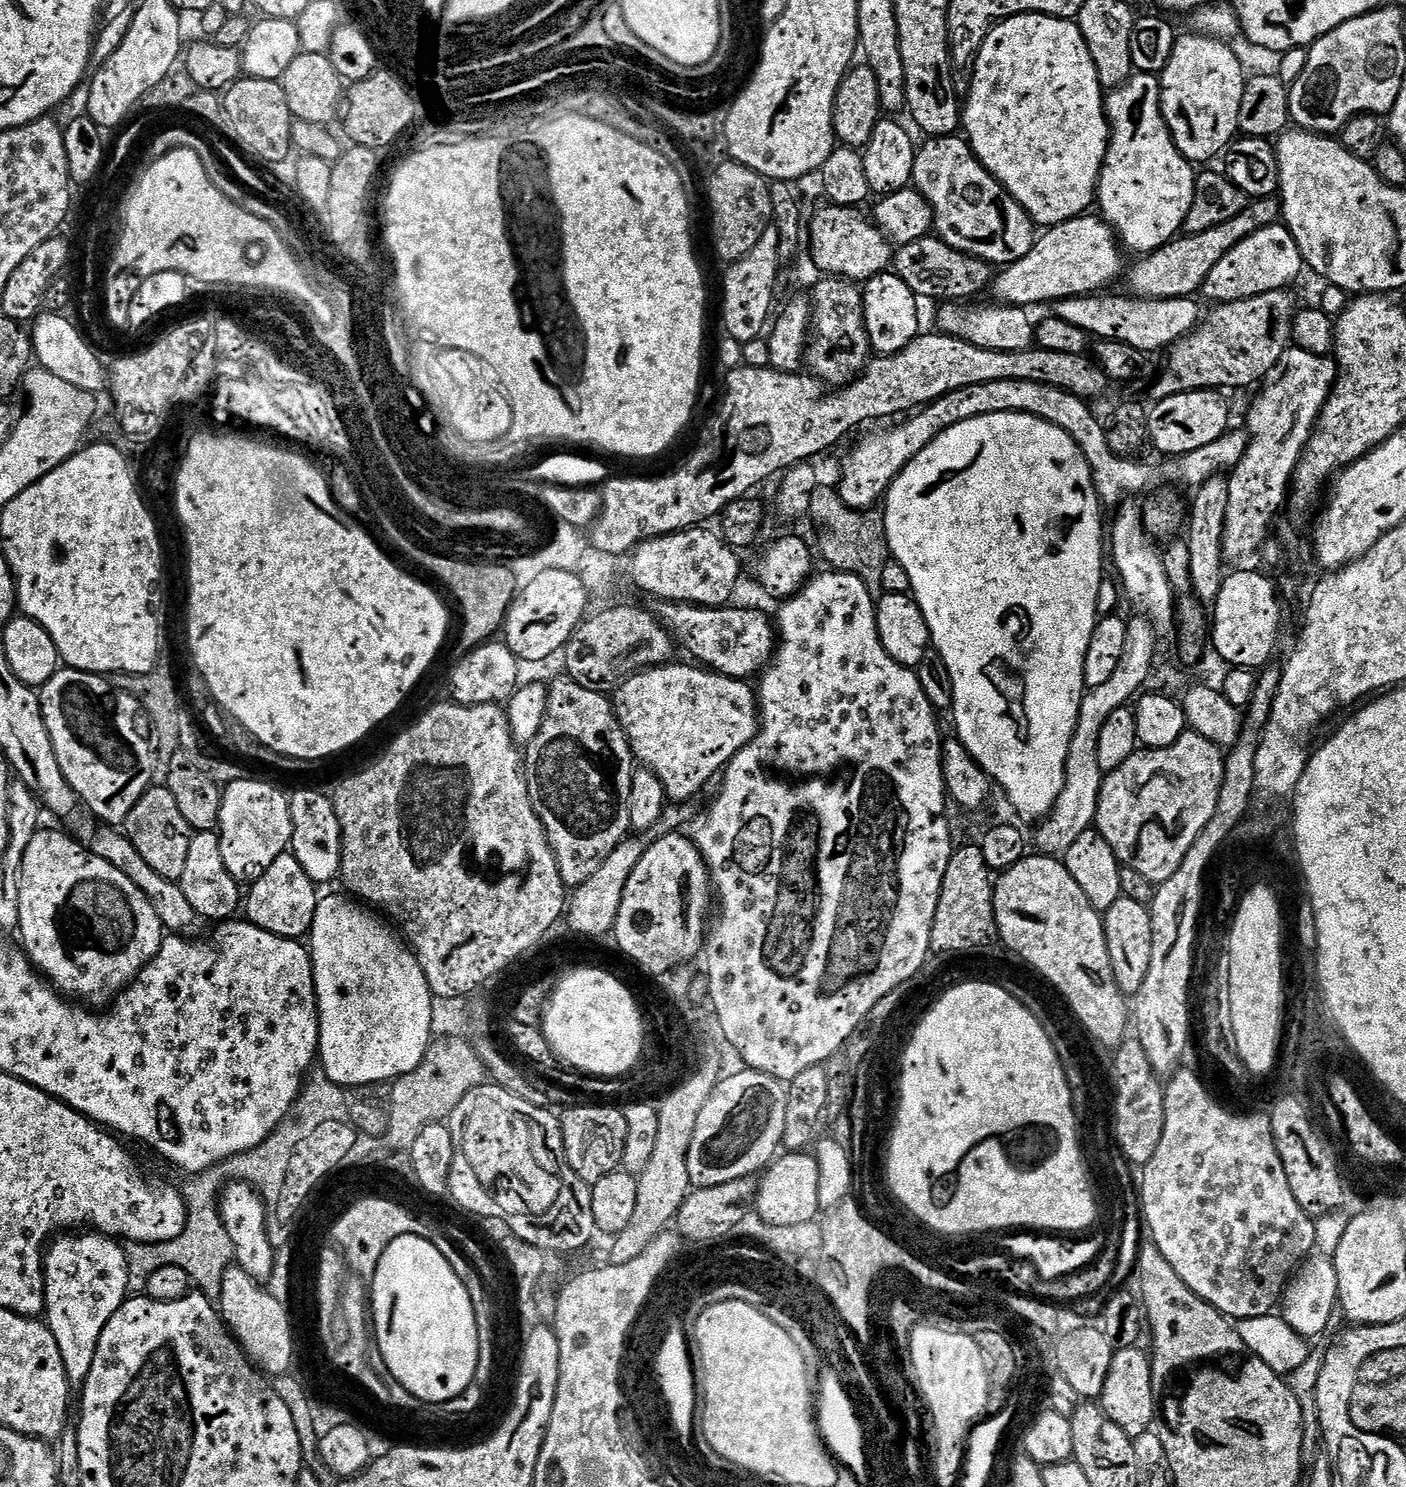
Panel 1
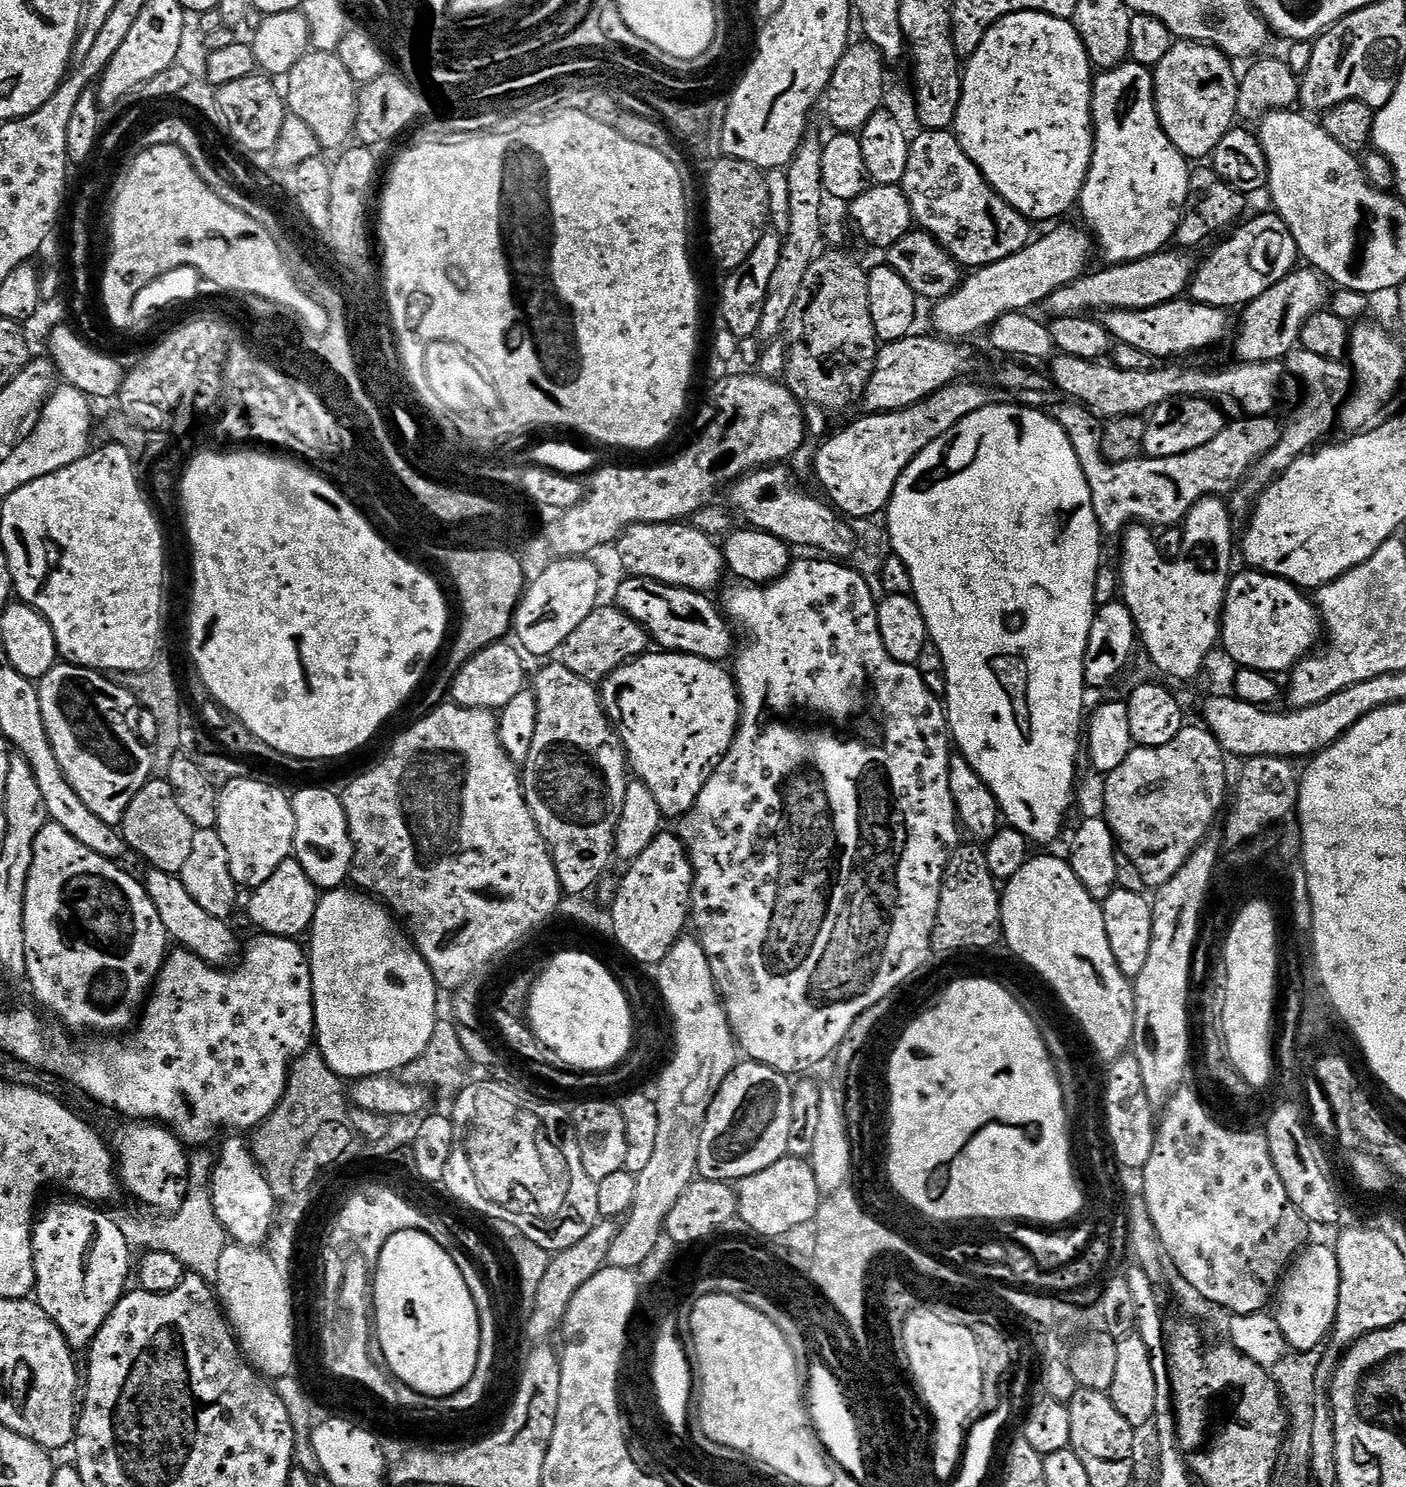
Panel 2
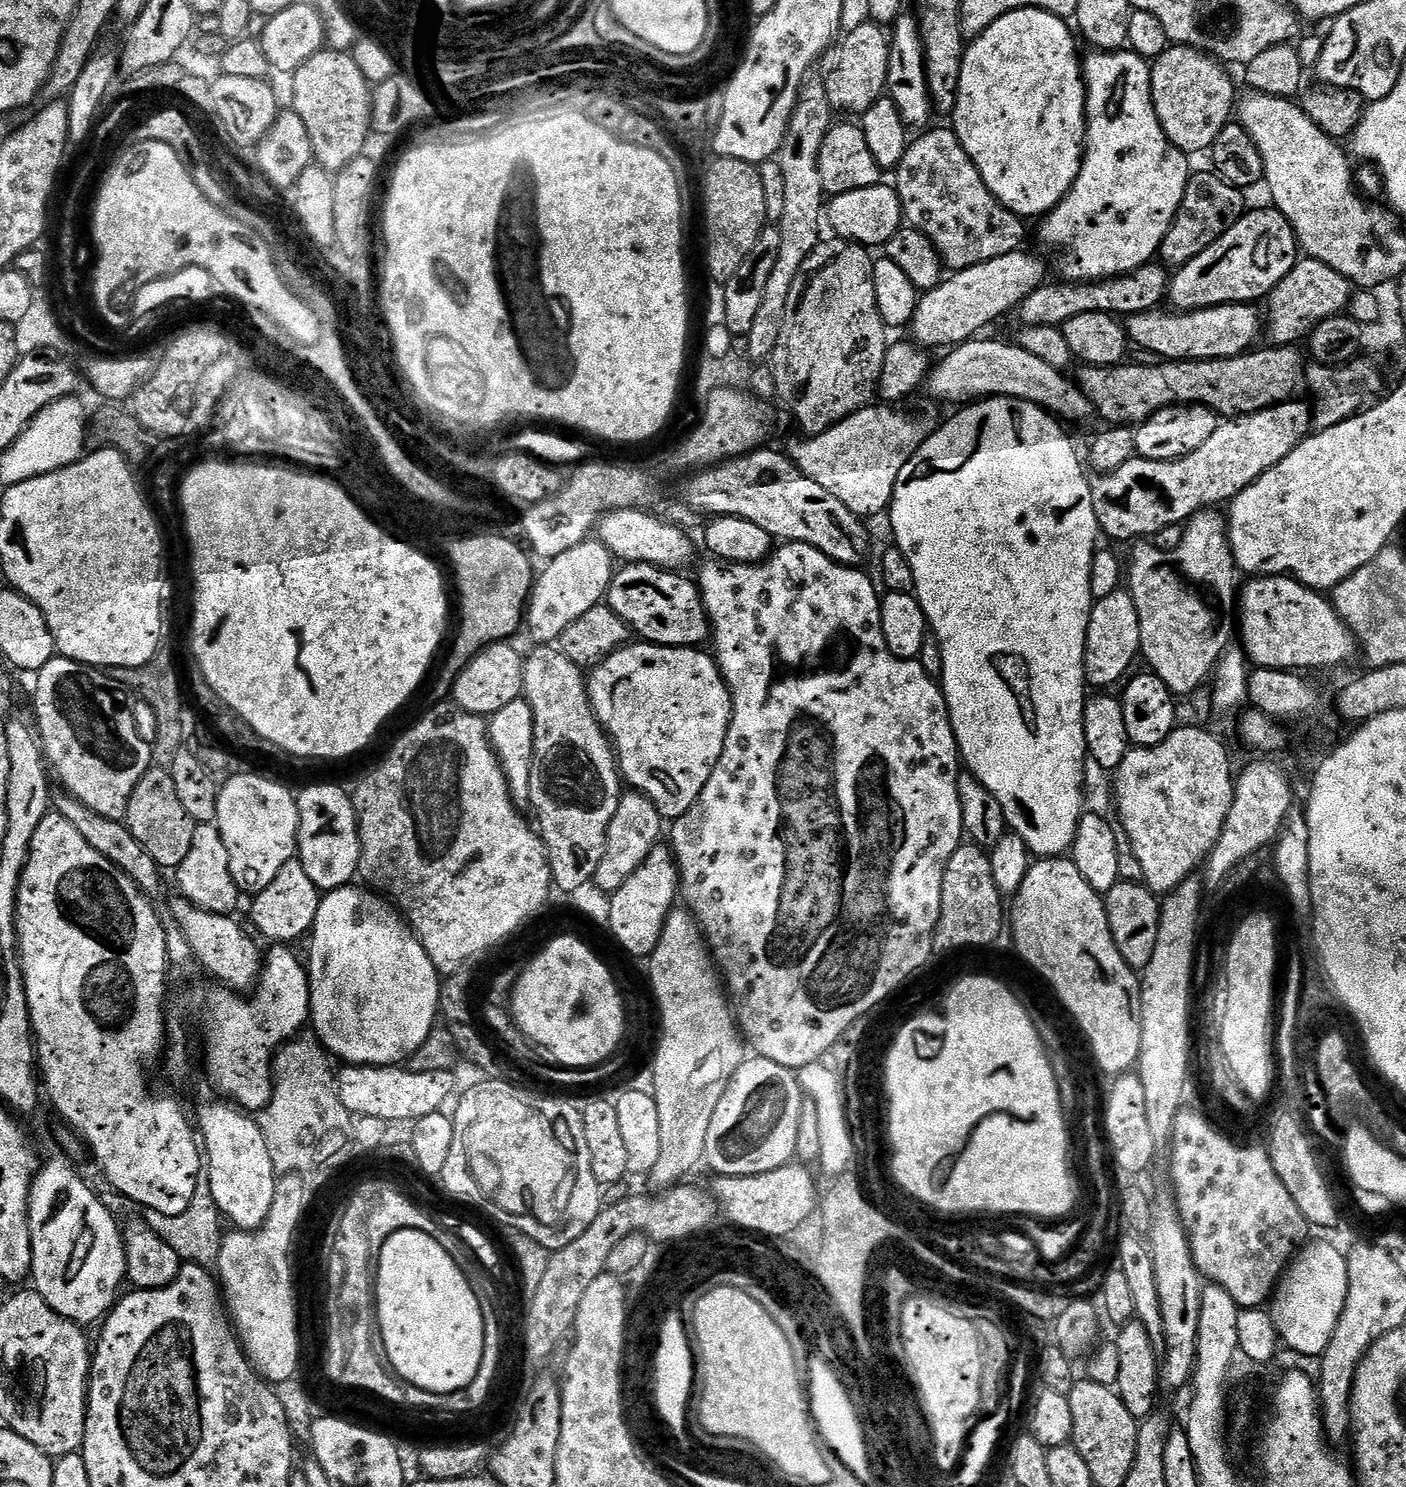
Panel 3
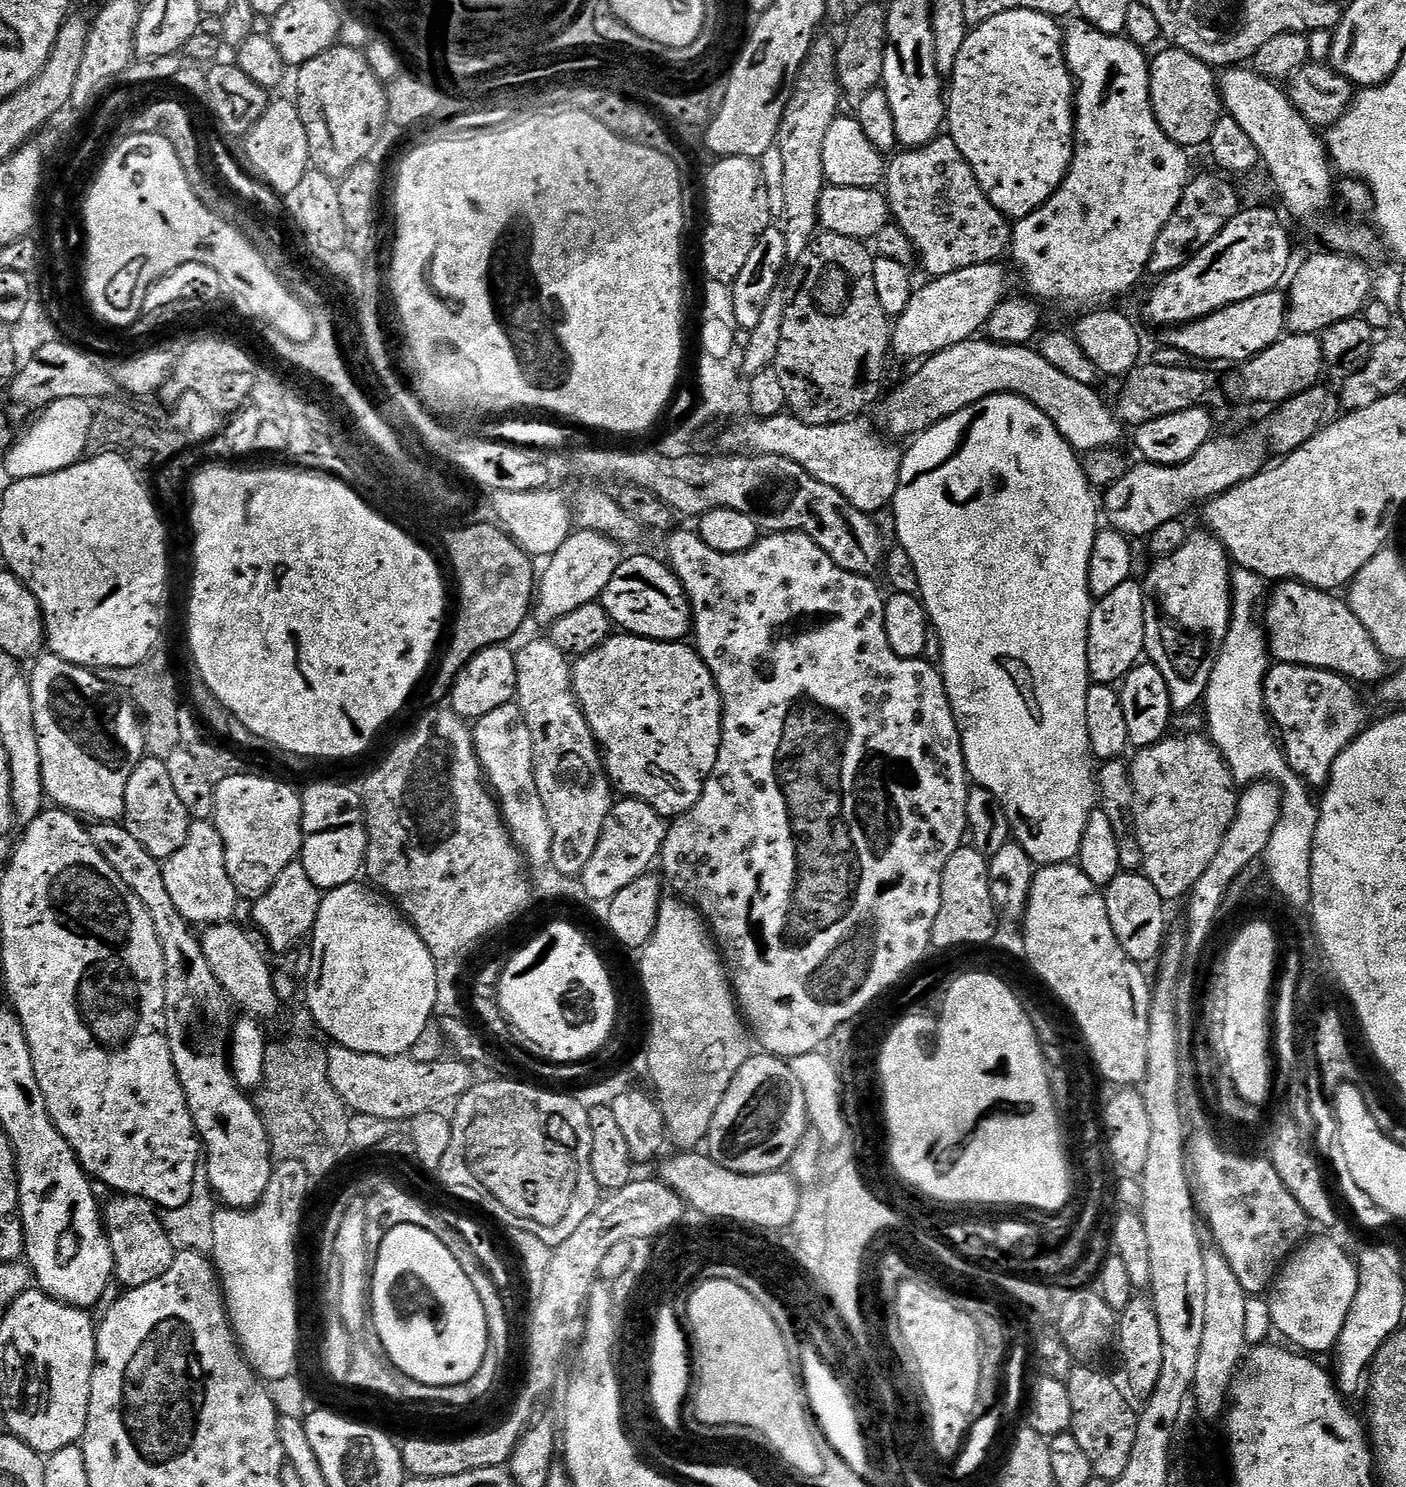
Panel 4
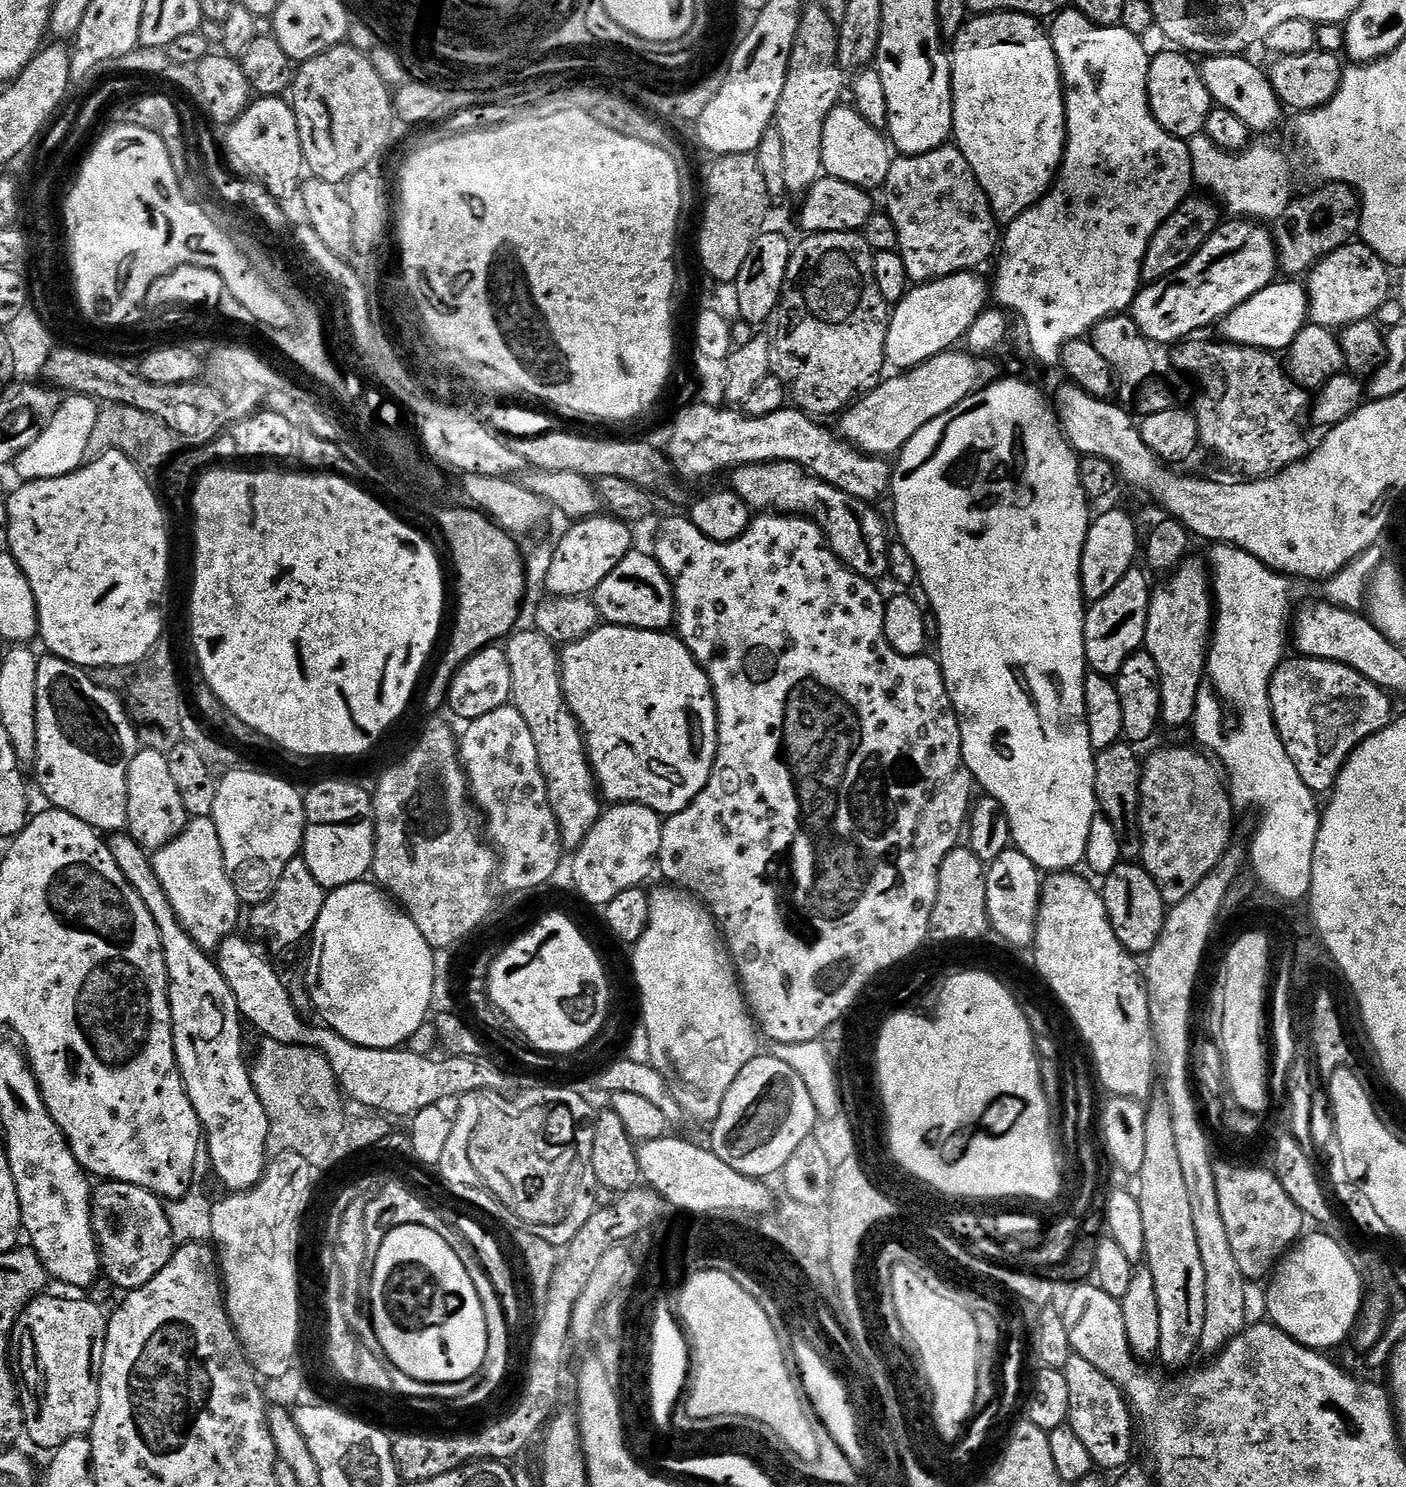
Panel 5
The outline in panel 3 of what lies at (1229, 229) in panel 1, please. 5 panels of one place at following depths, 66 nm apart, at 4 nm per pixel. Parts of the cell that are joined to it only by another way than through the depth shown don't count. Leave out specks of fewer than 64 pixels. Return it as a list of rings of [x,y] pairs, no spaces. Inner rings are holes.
[[[1149,262],[1138,270],[1127,272],[1121,276],[1111,276],[1108,280],[1089,280],[1087,282],[1045,282],[1018,307],[1020,324],[1030,326],[1050,326],[1060,328],[1070,318],[1078,318],[1078,314],[1110,314],[1117,318],[1127,318],[1134,314],[1151,312],[1159,309],[1168,295],[1169,269],[1159,262]]]

